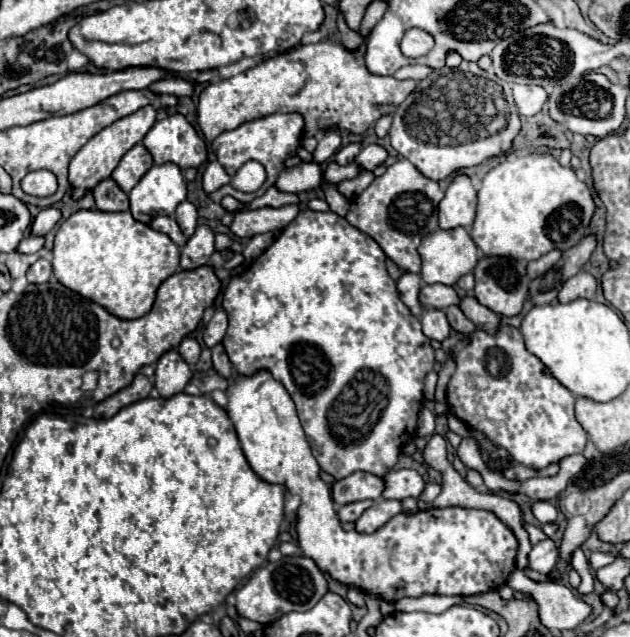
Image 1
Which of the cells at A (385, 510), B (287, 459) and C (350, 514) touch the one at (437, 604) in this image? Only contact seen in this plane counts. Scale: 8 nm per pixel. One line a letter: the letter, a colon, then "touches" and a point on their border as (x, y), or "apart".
A: apart
B: touches (429, 594)
C: apart

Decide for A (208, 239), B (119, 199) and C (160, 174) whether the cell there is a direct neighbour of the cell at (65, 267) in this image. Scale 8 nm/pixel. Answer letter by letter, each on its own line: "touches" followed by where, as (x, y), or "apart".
A: touches (179, 258)
B: touches (111, 211)
C: touches (137, 220)

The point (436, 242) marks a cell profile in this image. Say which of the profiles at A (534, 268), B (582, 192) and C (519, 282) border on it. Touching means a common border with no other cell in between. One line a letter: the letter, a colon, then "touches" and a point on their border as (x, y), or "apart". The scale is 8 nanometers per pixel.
A: apart
B: touches (474, 242)
C: touches (476, 263)

